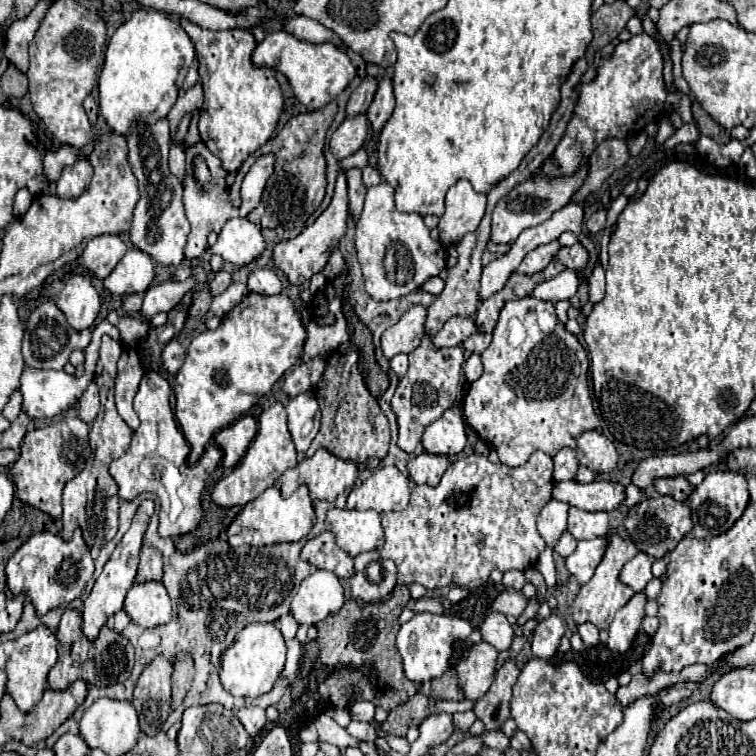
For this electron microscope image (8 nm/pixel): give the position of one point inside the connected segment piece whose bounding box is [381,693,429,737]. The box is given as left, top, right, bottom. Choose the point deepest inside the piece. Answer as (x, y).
(413, 711)

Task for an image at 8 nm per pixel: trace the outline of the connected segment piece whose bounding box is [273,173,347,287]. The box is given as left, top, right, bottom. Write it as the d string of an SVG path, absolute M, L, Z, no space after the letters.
M345 173L337 177L337 187L335 187L335 197L331 199L329 207L315 219L313 225L305 227L297 237L281 241L273 249L273 263L279 267L291 285L301 287L305 281L309 281L315 273L321 273L329 255L333 249L339 245L339 239L345 235L347 229L347 181Z

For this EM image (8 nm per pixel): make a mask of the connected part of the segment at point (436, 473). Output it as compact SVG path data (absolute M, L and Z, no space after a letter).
M421 453L417 457L411 457L407 463L407 471L411 475L411 479L417 485L439 485L443 473L447 471L449 461L443 455L429 455L429 453Z

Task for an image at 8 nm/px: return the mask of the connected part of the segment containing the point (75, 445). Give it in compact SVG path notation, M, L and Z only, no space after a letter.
M61 419L47 427L29 431L21 445L21 455L11 467L13 483L17 497L23 503L29 503L51 517L61 517L61 491L65 483L75 477L83 467L91 453L89 449L89 425L75 419Z

